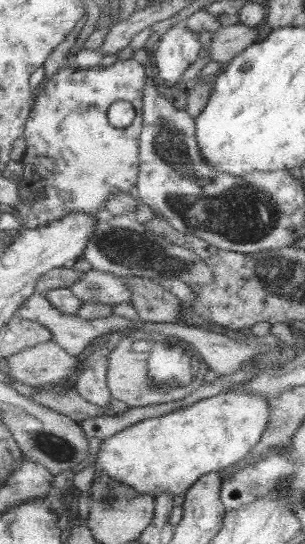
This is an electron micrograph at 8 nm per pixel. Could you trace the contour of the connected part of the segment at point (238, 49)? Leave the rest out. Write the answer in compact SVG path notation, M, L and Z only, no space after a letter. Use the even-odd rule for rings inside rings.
M244 25L220 26L218 31L212 34L210 45L211 61L224 64L230 63L237 55L259 41L265 30L262 28Z

